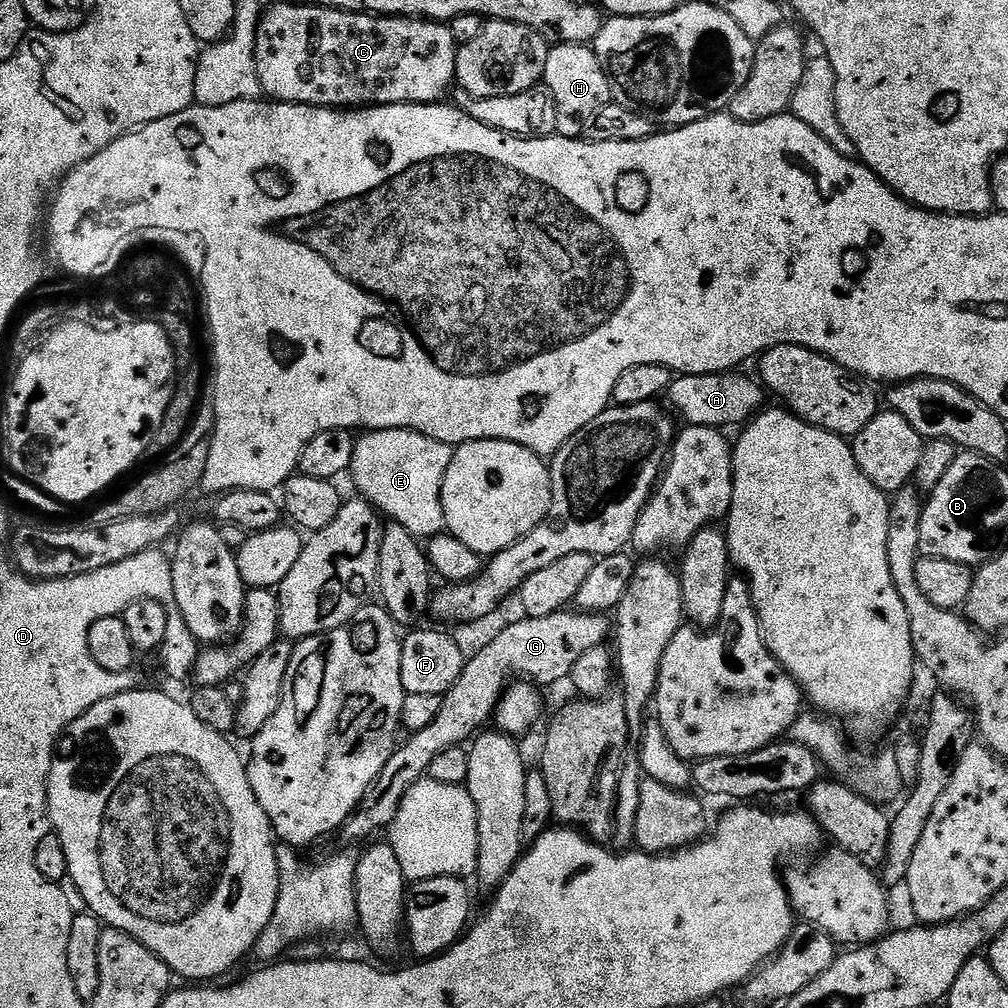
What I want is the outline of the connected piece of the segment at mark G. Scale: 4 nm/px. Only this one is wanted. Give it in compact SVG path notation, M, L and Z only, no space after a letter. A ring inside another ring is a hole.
M579 610L555 612L546 618L527 616L524 621L502 631L490 646L465 663L458 682L454 682L454 686L450 686L450 690L443 695L438 718L434 718L430 726L411 733L407 737L409 740L405 744L403 741L393 752L390 762L382 766L382 774L378 774L355 814L344 823L342 836L348 840L364 840L379 828L387 829L402 806L406 790L427 777L430 762L434 762L442 750L467 745L487 725L484 723L493 719L496 705L513 679L512 672L521 681L536 686L567 681L574 662L578 662L586 650L594 650L594 646L604 644L607 636L609 639L610 620L607 615Z

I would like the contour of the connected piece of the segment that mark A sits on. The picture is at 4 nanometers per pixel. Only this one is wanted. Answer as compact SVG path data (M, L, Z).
M740 374L715 376L677 375L666 393L667 407L688 426L706 426L728 430L731 424L743 426L765 407L766 392L755 379Z

